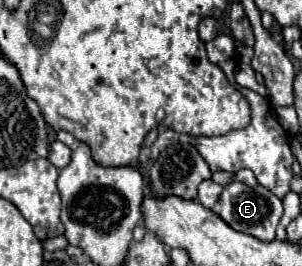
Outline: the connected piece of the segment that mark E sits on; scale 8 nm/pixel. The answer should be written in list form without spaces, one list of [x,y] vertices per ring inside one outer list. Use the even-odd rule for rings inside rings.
[[[233,181],[229,183],[219,201],[215,203],[213,211],[229,225],[233,227],[235,231],[241,231],[241,233],[247,233],[247,235],[253,235],[261,241],[273,241],[275,239],[275,229],[279,225],[279,219],[281,219],[281,213],[283,213],[283,205],[281,205],[281,199],[277,195],[273,195],[267,187],[263,185],[257,185],[257,187],[247,187],[245,183],[239,183],[239,181]]]

